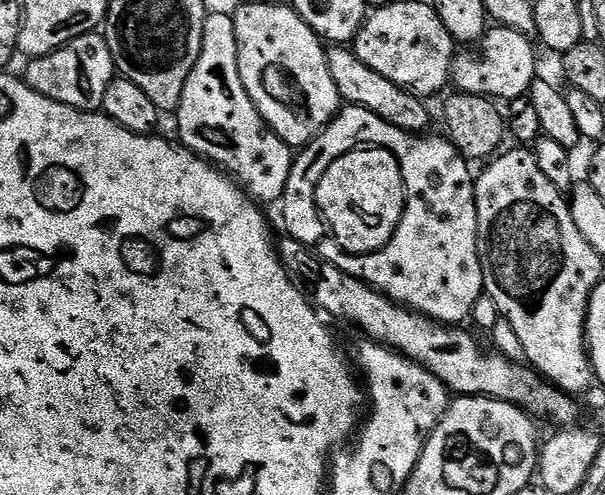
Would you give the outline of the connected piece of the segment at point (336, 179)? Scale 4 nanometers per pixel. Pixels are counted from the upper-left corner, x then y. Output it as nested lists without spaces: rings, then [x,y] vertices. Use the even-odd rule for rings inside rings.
[[[366,146],[347,152],[329,165],[315,186],[315,202],[328,232],[348,256],[367,256],[391,241],[406,205],[400,164],[388,149]]]

